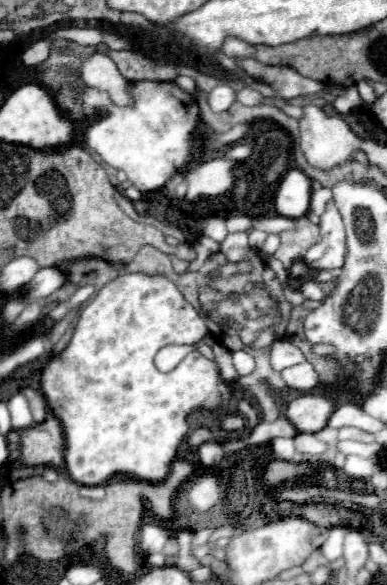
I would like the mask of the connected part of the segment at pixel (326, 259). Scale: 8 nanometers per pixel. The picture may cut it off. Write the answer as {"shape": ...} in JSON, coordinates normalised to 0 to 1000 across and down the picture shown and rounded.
{"shape":[[[866,347],[845,350],[827,379],[829,412],[793,429],[788,450],[809,460],[876,460],[891,443],[891,391]]]}

